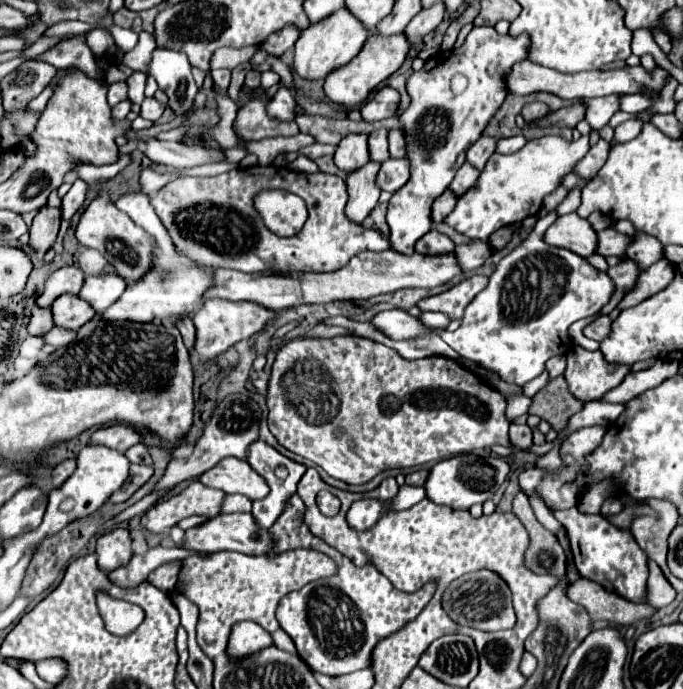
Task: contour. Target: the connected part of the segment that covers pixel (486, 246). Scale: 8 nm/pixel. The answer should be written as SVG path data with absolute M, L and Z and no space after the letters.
M468 241L456 245L456 257L462 271L478 269L494 251L490 249L490 241Z

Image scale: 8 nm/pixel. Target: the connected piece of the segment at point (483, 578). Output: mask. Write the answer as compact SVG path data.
M476 571L462 575L460 579L452 581L446 591L442 593L442 609L448 617L458 623L480 631L502 631L512 629L516 623L516 615L512 611L512 597L508 585L492 571Z

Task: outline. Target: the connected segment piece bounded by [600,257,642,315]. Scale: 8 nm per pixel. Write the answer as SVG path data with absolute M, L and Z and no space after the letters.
M628 257L628 259L622 259L616 267L610 267L610 269L608 269L608 275L610 275L612 281L616 283L616 291L614 291L614 297L610 299L610 303L608 303L600 313L608 315L608 313L622 301L622 297L634 289L634 285L636 285L640 273L642 273L640 265L634 263L630 257Z

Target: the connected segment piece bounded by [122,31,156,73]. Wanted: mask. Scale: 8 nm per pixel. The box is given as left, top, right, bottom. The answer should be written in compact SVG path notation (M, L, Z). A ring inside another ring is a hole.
M142 31L138 45L136 45L130 53L124 55L122 63L124 63L126 67L134 69L134 71L144 71L144 73L146 73L148 63L150 63L150 55L152 55L152 49L154 49L154 47L156 47L154 35L148 33L148 31Z

